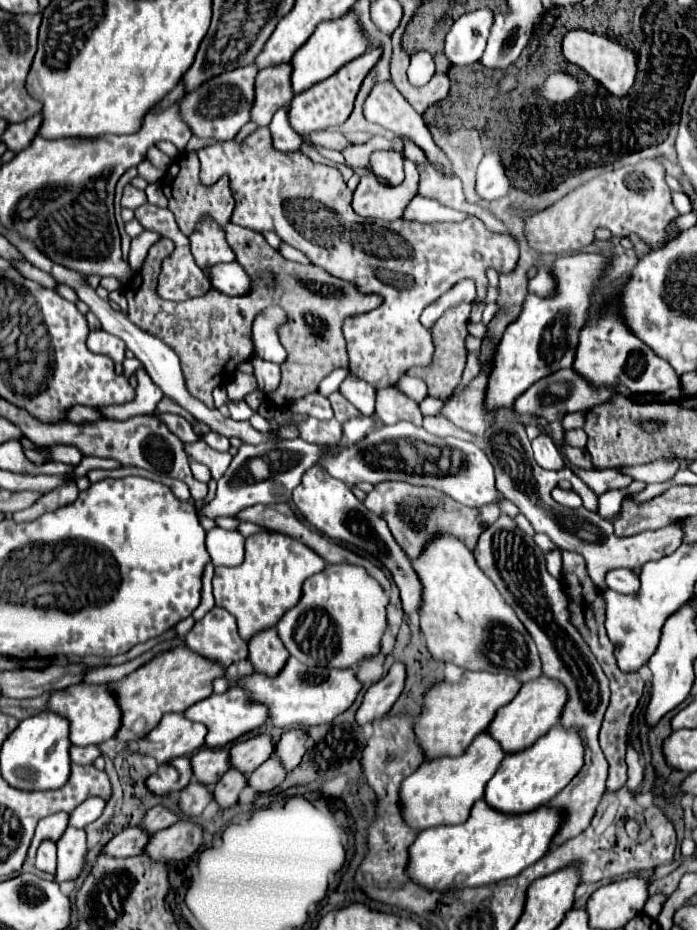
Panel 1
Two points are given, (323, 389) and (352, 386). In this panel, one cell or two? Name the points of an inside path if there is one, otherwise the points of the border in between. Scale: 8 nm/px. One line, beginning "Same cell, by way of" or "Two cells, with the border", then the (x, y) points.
Two cells, with the border (339, 391), (342, 381), (344, 381), (344, 379), (346, 379), (346, 377), (350, 374)

